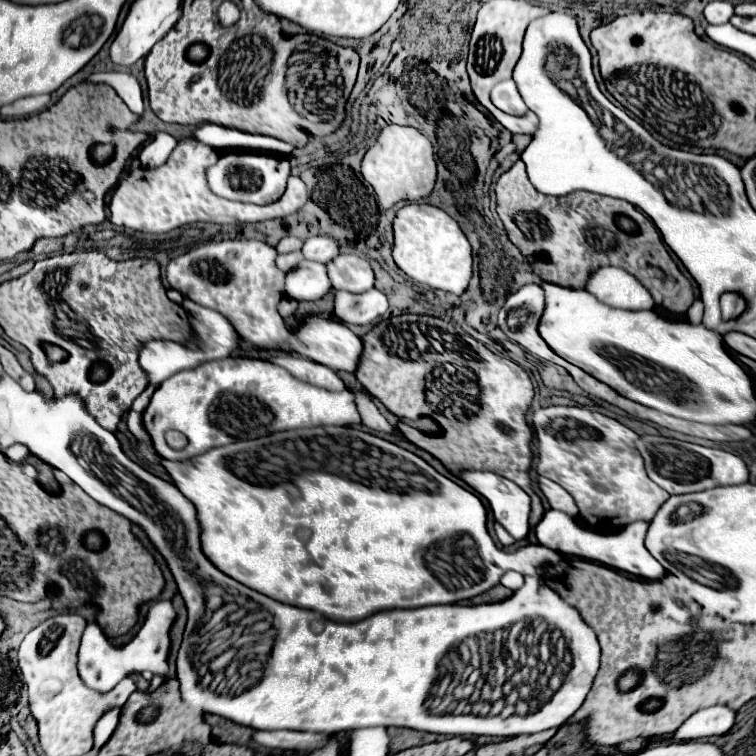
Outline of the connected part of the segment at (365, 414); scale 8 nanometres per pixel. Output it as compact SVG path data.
M352 389L352 393L354 393L354 399L356 399L358 413L362 417L362 425L368 431L372 431L376 435L394 433L394 429L388 425L388 421L384 419L384 415L378 411L378 407L374 405L374 401L370 399L370 395L364 389Z

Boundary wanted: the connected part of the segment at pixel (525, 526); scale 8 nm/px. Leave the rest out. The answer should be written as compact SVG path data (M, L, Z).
M466 471L460 475L462 481L484 497L494 515L516 540L525 539L529 533L530 497L514 481L484 471Z

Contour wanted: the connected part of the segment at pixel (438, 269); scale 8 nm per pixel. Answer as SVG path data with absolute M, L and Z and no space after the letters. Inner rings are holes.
M410 203L398 209L394 219L396 265L420 285L462 295L472 277L472 247L460 225L442 209L428 203Z

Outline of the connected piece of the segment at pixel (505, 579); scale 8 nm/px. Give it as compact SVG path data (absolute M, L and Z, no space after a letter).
M508 571L503 575L500 583L502 583L504 587L516 591L516 589L520 589L520 587L524 585L524 577L515 571Z

